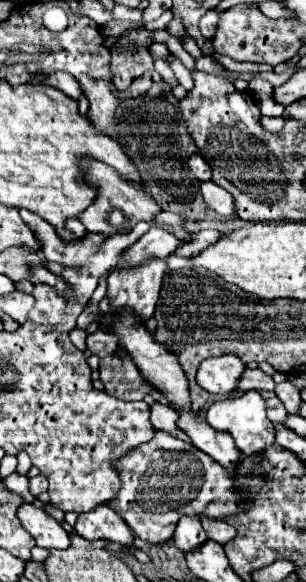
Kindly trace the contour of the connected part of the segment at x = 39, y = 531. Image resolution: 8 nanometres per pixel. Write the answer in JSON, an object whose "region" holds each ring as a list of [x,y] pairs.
{"region":[[[24,503],[22,509],[18,509],[18,519],[22,521],[24,529],[36,539],[38,547],[44,549],[68,549],[70,547],[70,535],[68,531],[46,511],[38,509],[36,505]]]}

